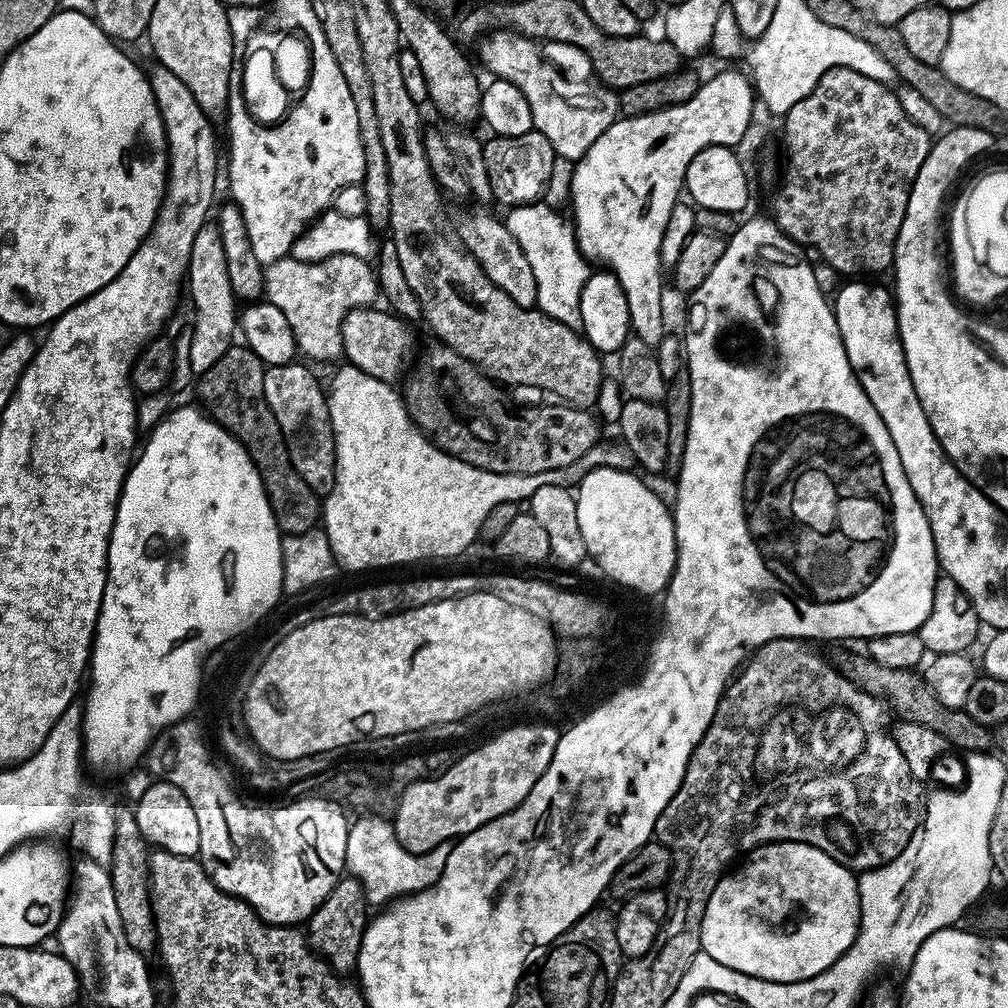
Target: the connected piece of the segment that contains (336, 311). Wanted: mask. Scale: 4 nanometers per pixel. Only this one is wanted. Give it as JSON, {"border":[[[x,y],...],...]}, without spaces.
{"border":[[[338,254],[322,262],[298,262],[285,258],[267,265],[264,269],[264,296],[267,303],[278,306],[286,314],[286,322],[292,327],[296,347],[312,360],[340,360],[344,355],[342,346],[342,322],[352,308],[367,308],[378,300],[378,281],[373,265],[350,254]]]}

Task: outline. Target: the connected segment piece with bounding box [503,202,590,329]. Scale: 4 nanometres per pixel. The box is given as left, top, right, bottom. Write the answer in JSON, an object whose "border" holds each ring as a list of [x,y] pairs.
{"border":[[[543,202],[517,204],[507,212],[504,225],[514,234],[518,246],[522,246],[522,254],[526,254],[526,262],[530,262],[530,270],[534,270],[536,308],[566,326],[579,329],[582,324],[579,302],[590,275],[590,264],[580,253],[573,221],[567,215],[559,216],[562,214],[557,209]]]}

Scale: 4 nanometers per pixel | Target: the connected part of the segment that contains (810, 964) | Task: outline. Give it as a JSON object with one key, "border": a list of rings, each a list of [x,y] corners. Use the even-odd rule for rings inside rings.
{"border":[[[787,840],[781,844],[763,844],[760,848],[753,848],[744,862],[745,864],[737,872],[729,871],[721,876],[714,886],[714,894],[710,894],[710,902],[706,902],[706,914],[702,918],[700,947],[710,958],[714,958],[714,962],[722,962],[722,966],[730,966],[730,970],[750,974],[759,980],[769,980],[771,984],[802,984],[805,980],[812,980],[830,966],[834,966],[834,962],[838,962],[838,958],[846,954],[846,950],[850,950],[856,932],[860,929],[860,895],[856,885],[857,873],[851,872],[849,868],[842,866],[834,858],[830,858],[830,854],[809,844],[793,840]]]}

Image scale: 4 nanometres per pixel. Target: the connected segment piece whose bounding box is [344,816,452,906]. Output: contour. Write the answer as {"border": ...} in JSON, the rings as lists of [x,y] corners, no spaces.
{"border":[[[364,816],[361,820],[351,821],[344,863],[347,871],[362,886],[369,905],[387,906],[399,897],[421,892],[422,889],[436,884],[446,866],[446,858],[450,858],[451,849],[452,844],[446,843],[425,852],[423,856],[416,856],[406,850],[402,842],[398,842],[396,831],[387,819],[384,821],[380,816]]]}

